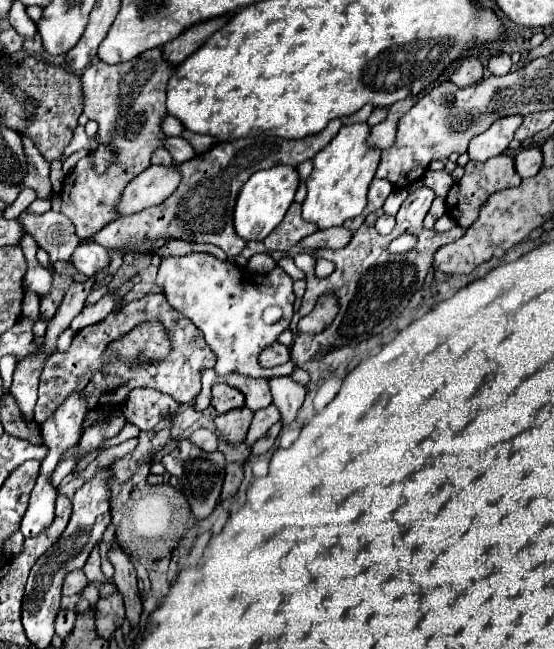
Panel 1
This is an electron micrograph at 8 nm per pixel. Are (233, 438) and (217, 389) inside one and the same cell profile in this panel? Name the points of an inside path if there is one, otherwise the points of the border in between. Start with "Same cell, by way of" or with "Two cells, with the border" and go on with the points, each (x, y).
Two cells, with the border (218, 415), (232, 411), (234, 408), (243, 408), (245, 405)

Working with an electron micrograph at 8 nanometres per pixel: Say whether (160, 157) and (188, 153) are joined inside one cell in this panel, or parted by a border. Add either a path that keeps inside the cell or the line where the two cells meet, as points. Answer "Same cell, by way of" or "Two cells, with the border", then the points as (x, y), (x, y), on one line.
Two cells, with the border (163, 147), (166, 148), (166, 150), (168, 150), (168, 152), (170, 152), (170, 154), (172, 155), (172, 158), (174, 159), (173, 165)

